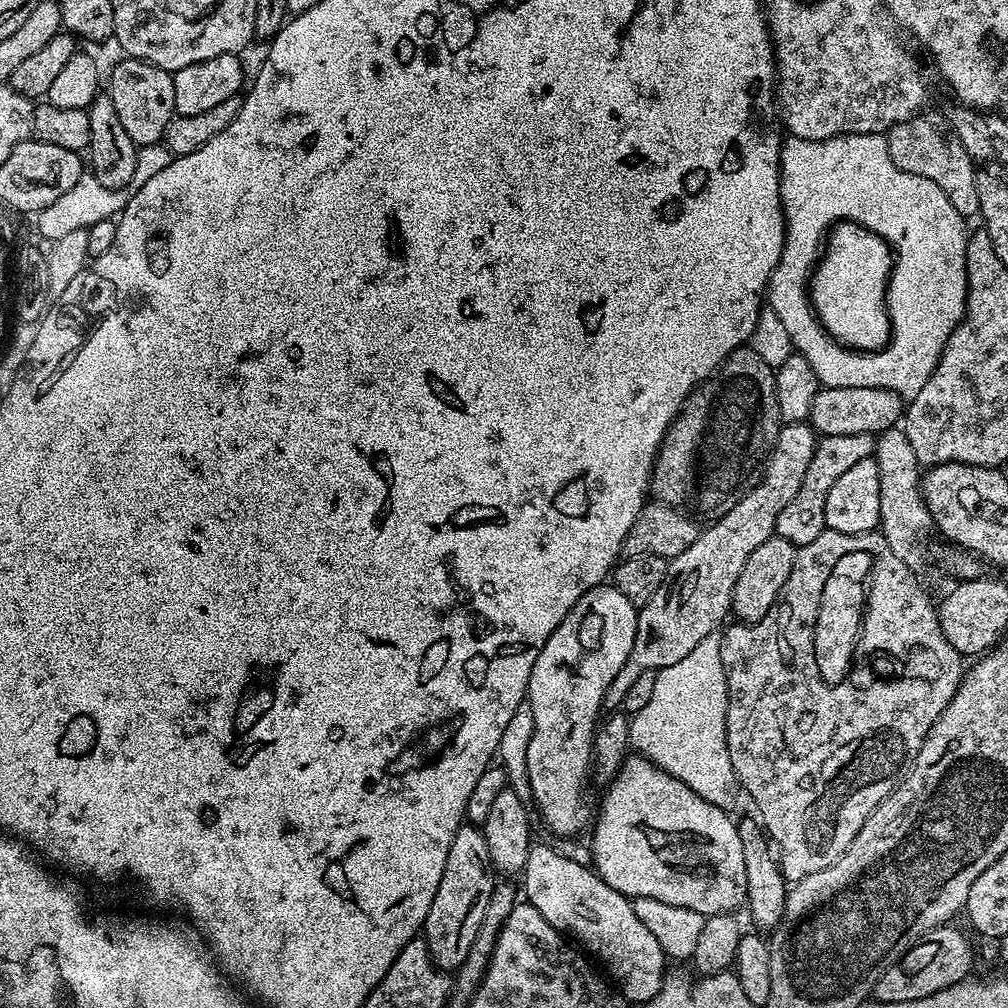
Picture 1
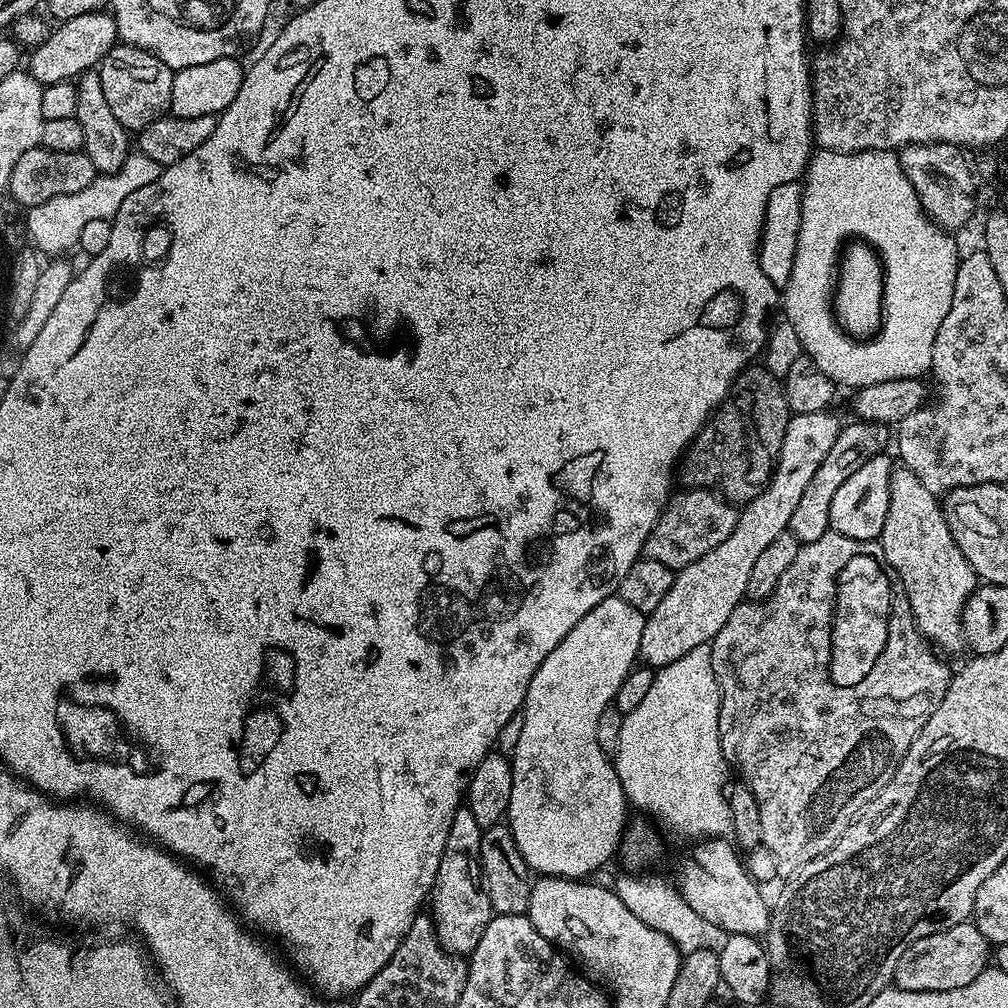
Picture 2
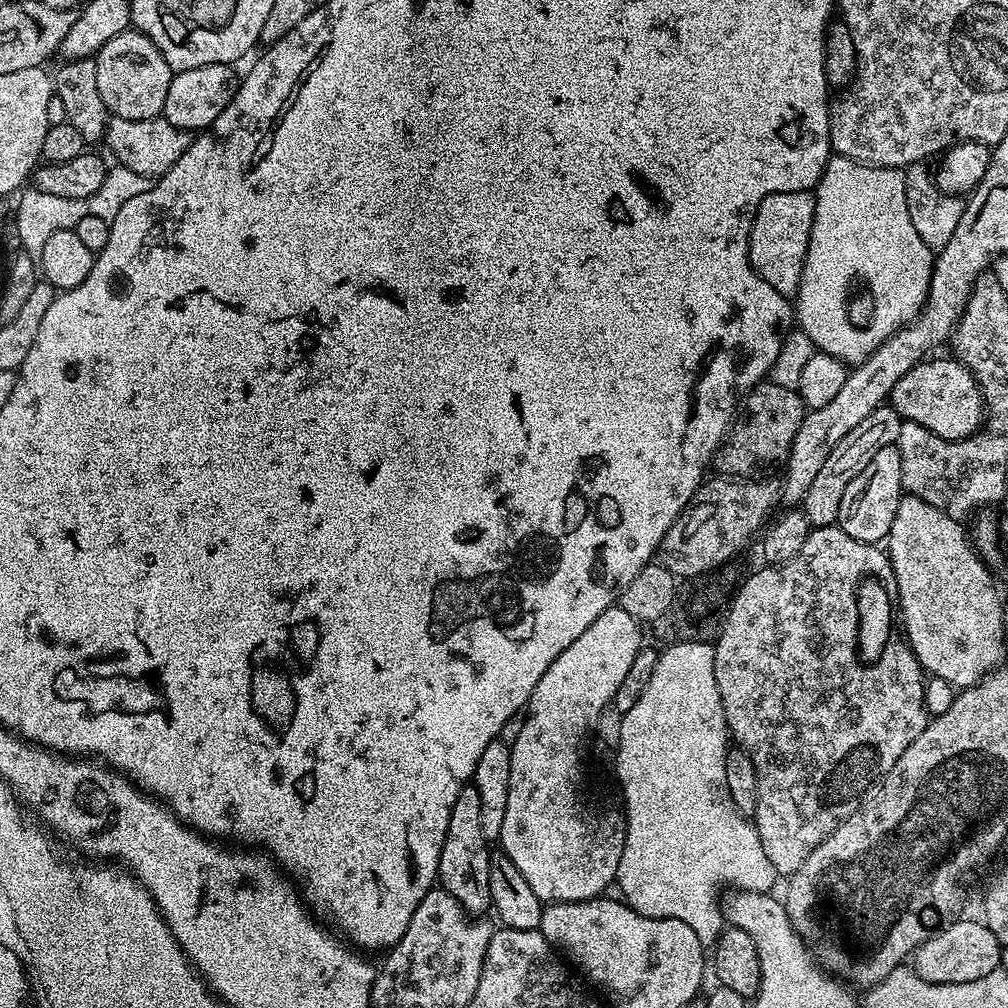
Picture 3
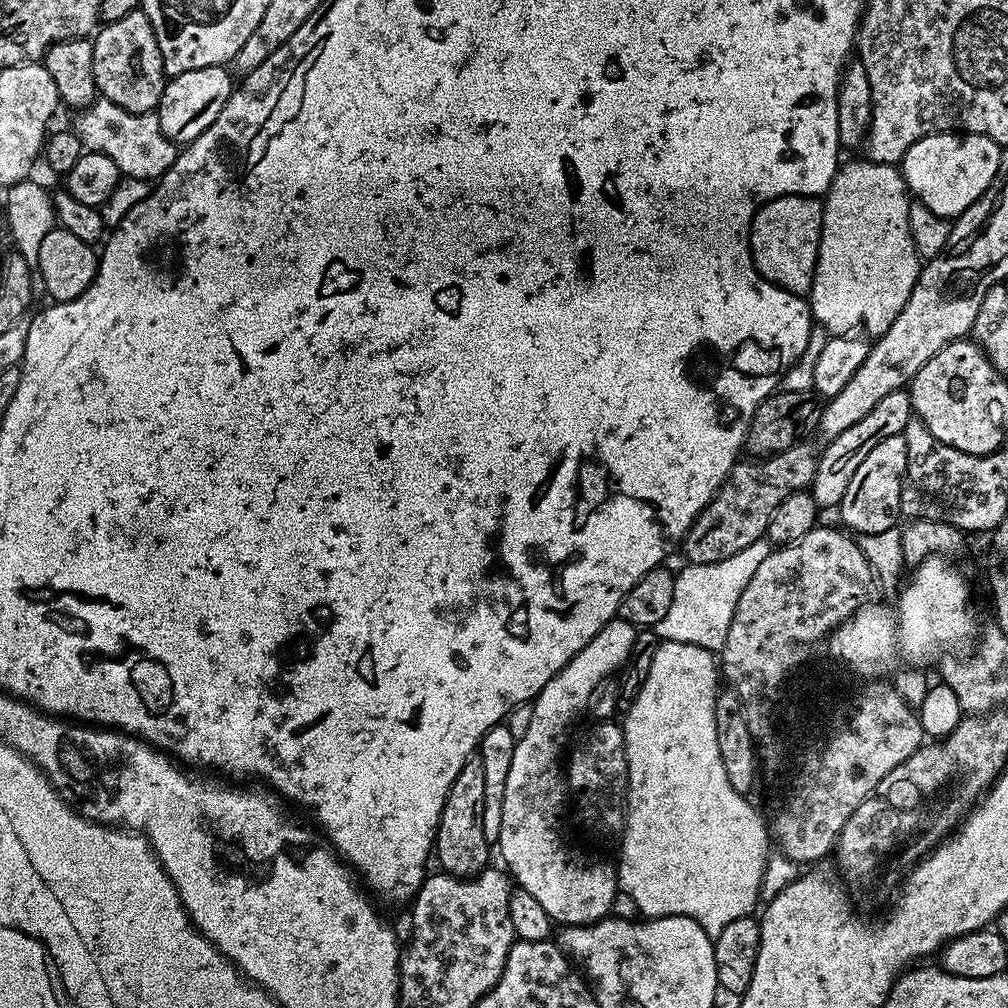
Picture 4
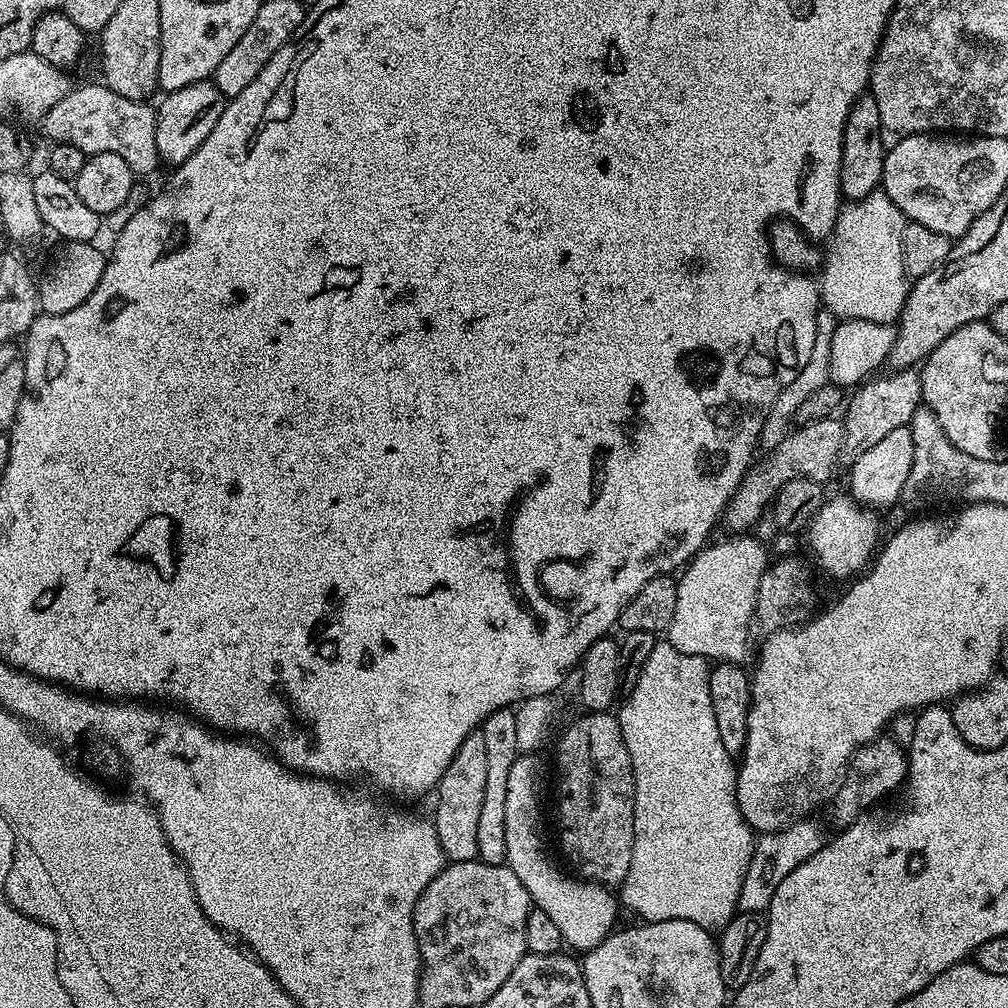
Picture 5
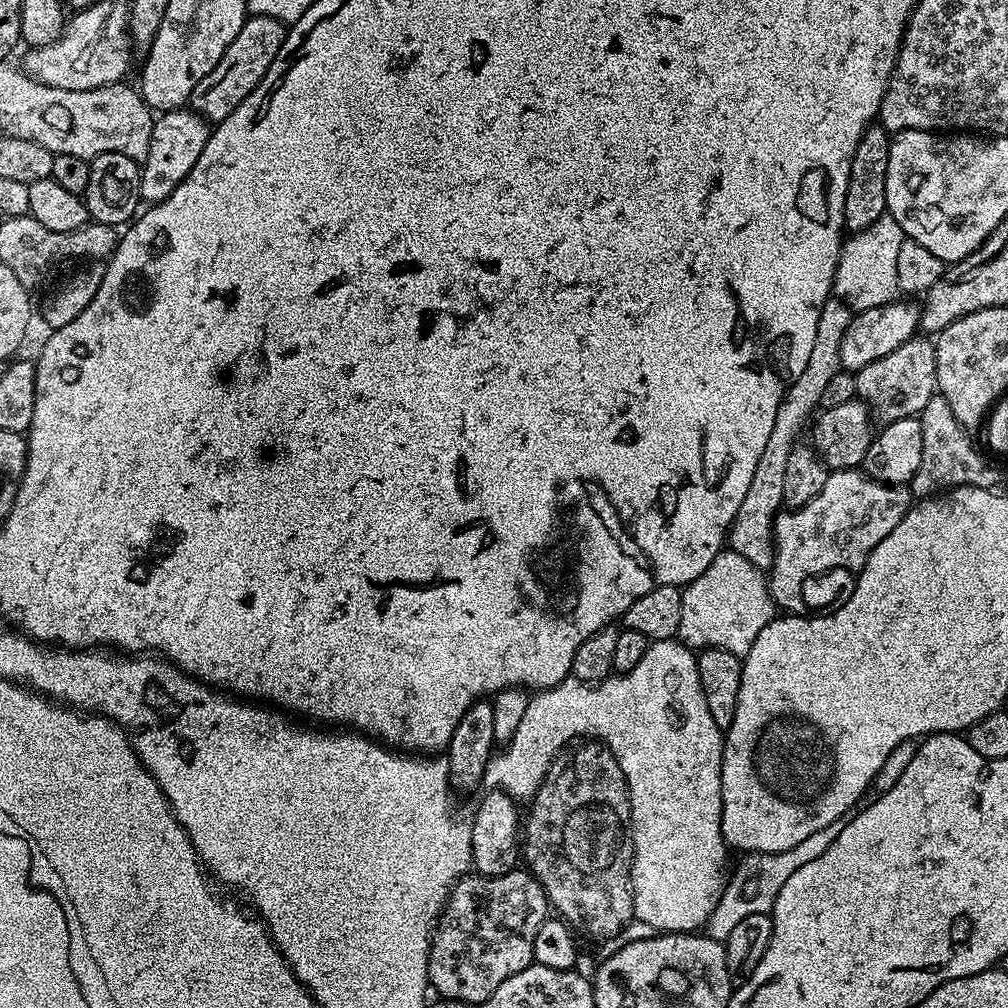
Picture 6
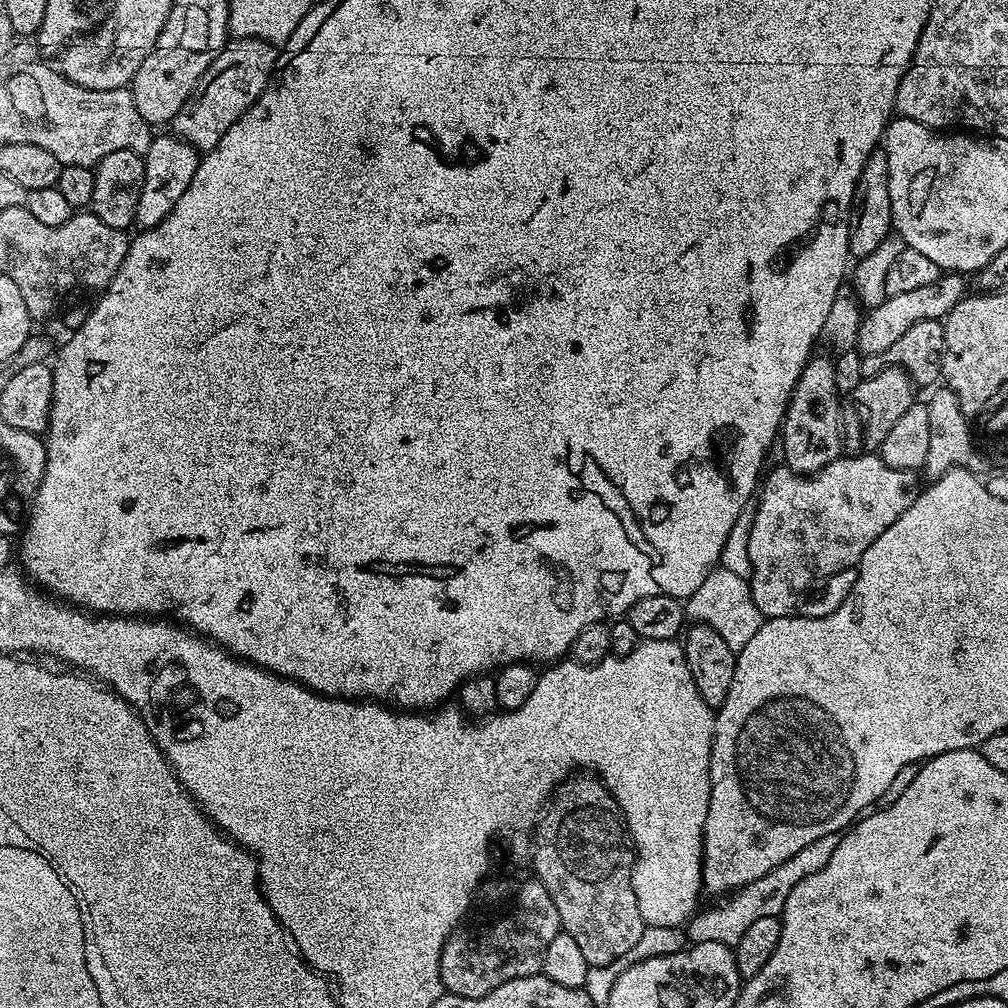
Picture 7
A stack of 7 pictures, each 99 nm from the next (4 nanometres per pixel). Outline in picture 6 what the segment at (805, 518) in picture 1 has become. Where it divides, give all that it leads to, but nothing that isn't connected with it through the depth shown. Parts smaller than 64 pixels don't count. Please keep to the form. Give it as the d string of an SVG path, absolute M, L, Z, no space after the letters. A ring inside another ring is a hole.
M913 338L902 342L898 350L890 350L883 358L862 366L855 372L856 394L859 399L874 410L874 420L883 426L911 416L919 417L920 411L937 395L936 346L931 339ZM924 339L924 340L920 340Z

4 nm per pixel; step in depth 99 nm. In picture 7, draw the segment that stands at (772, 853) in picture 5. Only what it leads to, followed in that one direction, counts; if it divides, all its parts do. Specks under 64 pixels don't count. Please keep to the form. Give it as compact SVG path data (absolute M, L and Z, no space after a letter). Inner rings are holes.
M820 841L810 842L802 850L794 854L793 858L788 858L782 865L776 866L774 870L768 871L754 882L737 889L727 900L726 904L716 906L704 914L704 933L702 939L706 942L718 942L728 947L735 947L738 939L746 932L747 927L757 918L779 916L784 911L786 899L790 896L790 890L794 886L808 877L817 873L822 868L820 865Z

